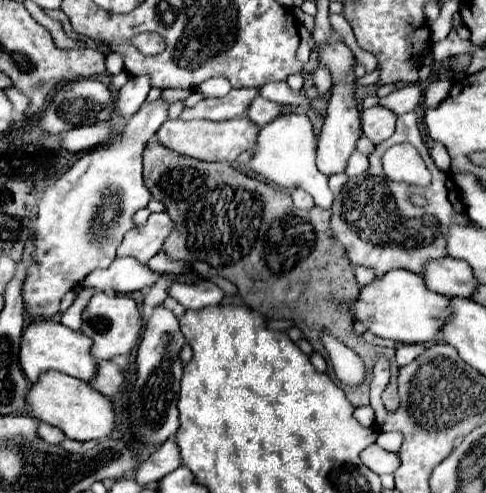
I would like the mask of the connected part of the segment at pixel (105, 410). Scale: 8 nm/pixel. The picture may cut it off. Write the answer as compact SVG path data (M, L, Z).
M45 372L37 384L33 384L27 392L29 414L39 420L61 428L71 440L99 440L107 438L115 428L115 412L113 402L97 392L91 384L71 378L61 372Z

